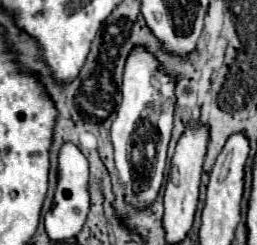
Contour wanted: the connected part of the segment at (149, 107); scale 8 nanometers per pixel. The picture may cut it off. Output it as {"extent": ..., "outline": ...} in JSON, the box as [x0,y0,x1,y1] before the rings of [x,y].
{"extent":[112,45,174,207],"outline":[[[136,45],[124,67],[122,83],[122,103],[118,115],[112,123],[112,143],[114,161],[120,173],[120,181],[126,185],[126,199],[134,207],[150,205],[162,187],[166,149],[172,133],[172,113],[174,113],[174,79],[160,71],[158,59],[142,45]]]}

